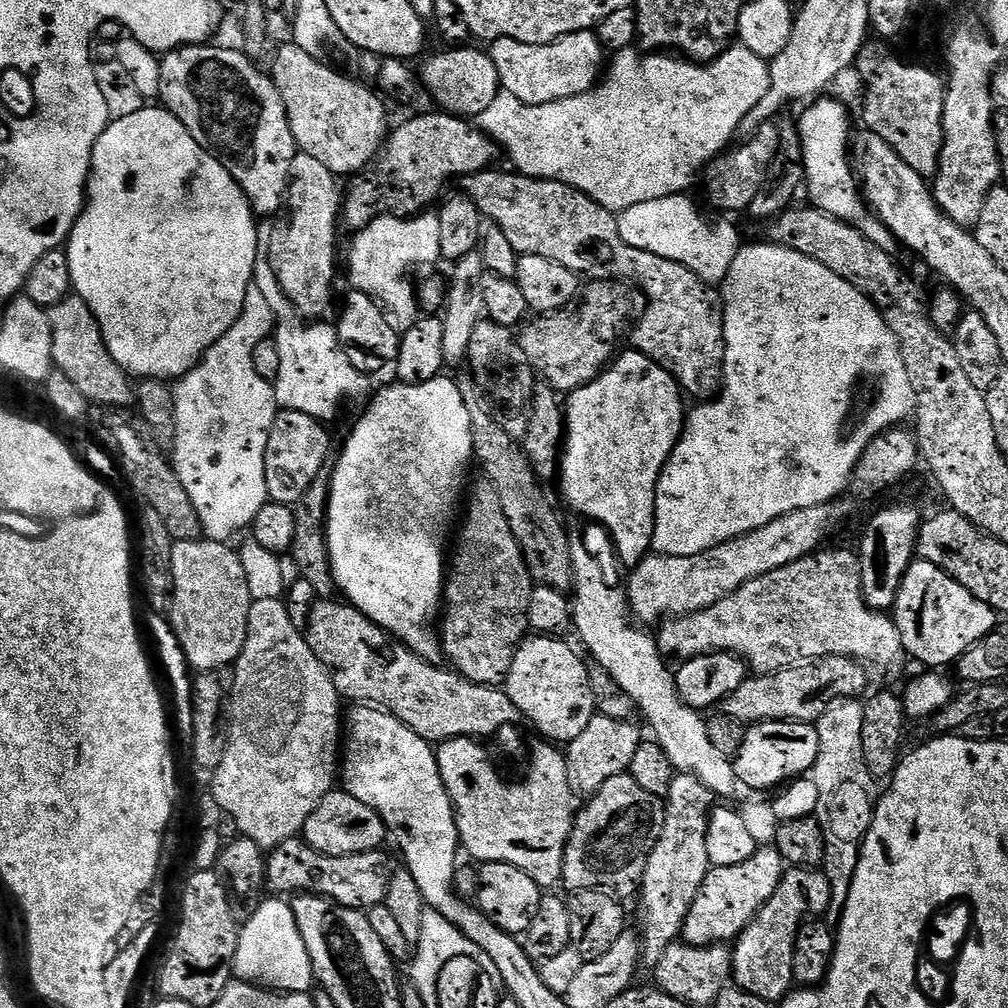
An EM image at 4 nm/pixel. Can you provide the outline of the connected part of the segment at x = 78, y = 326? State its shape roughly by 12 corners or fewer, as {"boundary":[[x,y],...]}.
{"boundary":[[84,299],[47,309],[52,363],[93,405],[124,410],[133,381]]}

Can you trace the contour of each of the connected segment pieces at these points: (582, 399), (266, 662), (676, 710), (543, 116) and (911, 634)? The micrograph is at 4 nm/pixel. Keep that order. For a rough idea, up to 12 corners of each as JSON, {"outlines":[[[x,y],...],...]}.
{"outlines":[[[621,351],[567,397],[565,502],[631,570],[685,435],[680,385]],[[252,600],[210,794],[265,850],[333,791],[342,697]],[[572,546],[574,632],[644,711],[677,773],[734,795],[733,761],[682,702],[625,593]],[[612,52],[577,96],[497,92],[519,175],[619,214],[687,193],[767,89],[718,59]],[[938,566],[906,570],[890,615],[905,653],[955,665],[997,613]]]}

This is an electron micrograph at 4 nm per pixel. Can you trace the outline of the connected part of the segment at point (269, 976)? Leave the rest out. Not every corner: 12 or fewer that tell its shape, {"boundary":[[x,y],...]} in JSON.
{"boundary":[[291,903],[243,921],[235,979],[281,994],[313,987]]}

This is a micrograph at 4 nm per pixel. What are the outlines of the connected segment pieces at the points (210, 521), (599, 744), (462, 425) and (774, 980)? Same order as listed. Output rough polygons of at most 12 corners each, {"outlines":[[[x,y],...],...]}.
{"outlines":[[[255,286],[172,393],[170,463],[210,540],[268,500]],[[597,714],[567,745],[568,780],[597,792],[642,742],[631,719]],[[448,374],[392,382],[328,485],[335,587],[424,660],[474,460]],[[789,867],[731,945],[735,987],[794,988],[800,925],[827,913],[823,870]]]}

